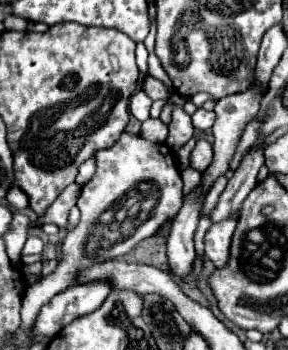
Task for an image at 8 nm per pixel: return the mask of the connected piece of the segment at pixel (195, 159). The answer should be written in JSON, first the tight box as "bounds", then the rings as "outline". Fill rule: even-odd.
{"bounds":[190,140,212,172],"outline":[[[198,140],[194,150],[192,150],[192,156],[190,156],[192,168],[204,172],[210,162],[212,162],[212,144],[206,140]]]}

